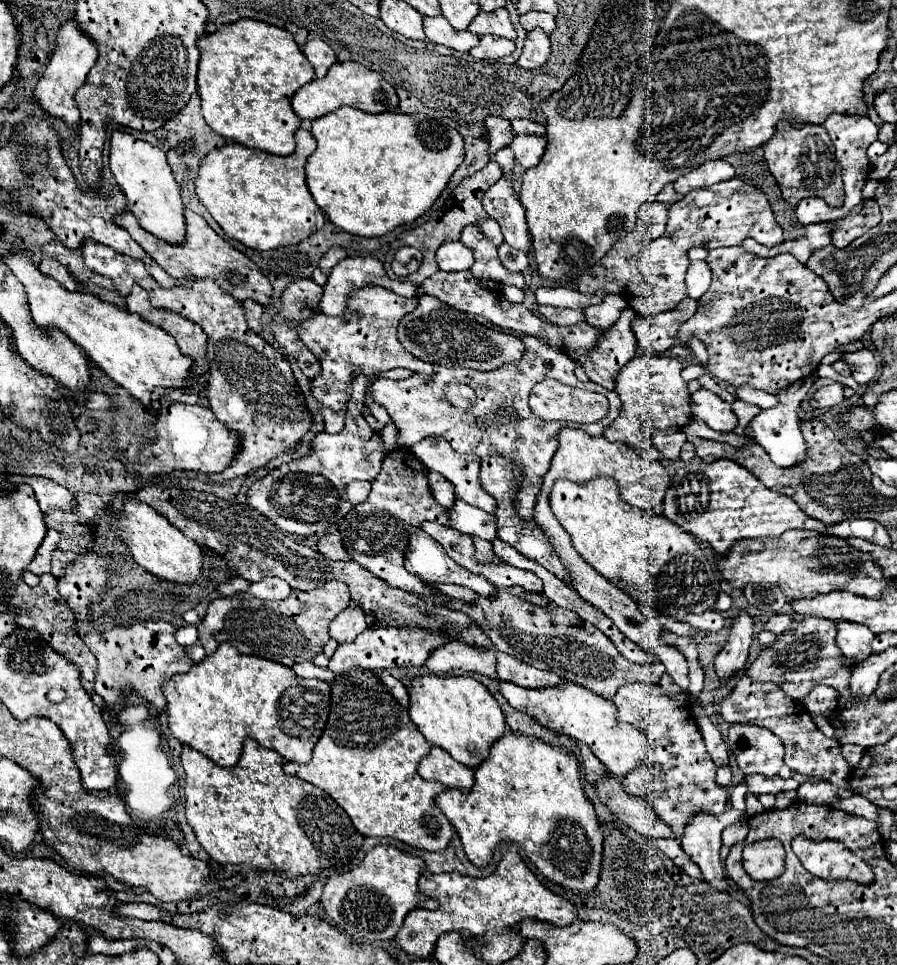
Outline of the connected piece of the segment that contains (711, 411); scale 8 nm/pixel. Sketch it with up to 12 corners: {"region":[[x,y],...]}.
{"region":[[704,387],[692,415],[714,431],[738,423],[730,403]]}

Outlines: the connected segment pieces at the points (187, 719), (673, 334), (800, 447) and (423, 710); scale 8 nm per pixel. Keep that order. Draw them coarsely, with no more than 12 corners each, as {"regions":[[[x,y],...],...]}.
{"regions":[[[224,643],[162,685],[184,745],[308,763],[330,683]],[[686,297],[672,313],[636,315],[632,331],[648,353],[670,349],[696,313]],[[806,381],[778,393],[776,407],[750,421],[754,439],[778,467],[804,461],[796,407]],[[416,677],[410,719],[468,769],[506,735],[472,677]]]}

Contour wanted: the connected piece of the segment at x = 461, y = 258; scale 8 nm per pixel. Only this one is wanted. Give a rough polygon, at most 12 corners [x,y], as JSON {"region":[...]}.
{"region":[[460,241],[438,247],[442,271],[466,271],[473,265],[471,249]]}

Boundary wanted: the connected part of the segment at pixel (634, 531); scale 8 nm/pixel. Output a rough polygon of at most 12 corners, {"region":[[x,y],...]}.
{"region":[[558,479],[550,505],[582,559],[636,603],[684,621],[720,579],[690,533]]}

